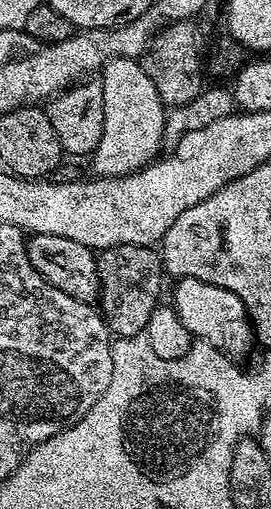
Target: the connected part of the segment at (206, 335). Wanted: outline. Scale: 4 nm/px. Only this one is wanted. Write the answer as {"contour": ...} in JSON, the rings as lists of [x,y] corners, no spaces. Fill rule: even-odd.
{"contour":[[[183,281],[175,293],[175,310],[179,321],[187,332],[198,340],[210,342],[235,359],[245,356],[254,346],[255,336],[252,322],[247,316],[243,300],[227,288],[203,282]]]}

